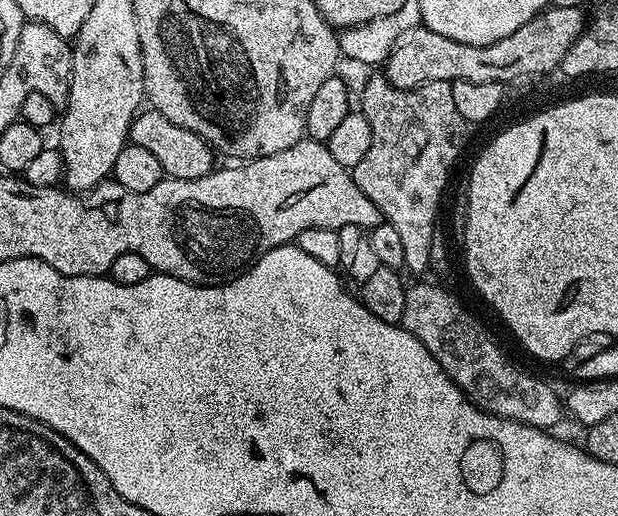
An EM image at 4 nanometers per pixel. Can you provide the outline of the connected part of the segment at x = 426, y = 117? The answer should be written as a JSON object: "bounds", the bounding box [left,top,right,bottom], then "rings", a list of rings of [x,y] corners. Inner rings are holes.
{"bounds":[353,76,469,208],"rings":[[[386,76],[371,77],[363,85],[361,111],[369,119],[369,127],[373,127],[373,138],[369,152],[361,163],[357,163],[353,176],[358,189],[364,191],[375,206],[380,208],[393,205],[393,201],[411,201],[423,185],[431,199],[435,199],[437,193],[446,192],[451,169],[463,149],[463,136],[469,130],[468,122],[461,119],[457,106],[453,104],[451,82],[438,81],[415,89],[398,89],[387,82]]]}

